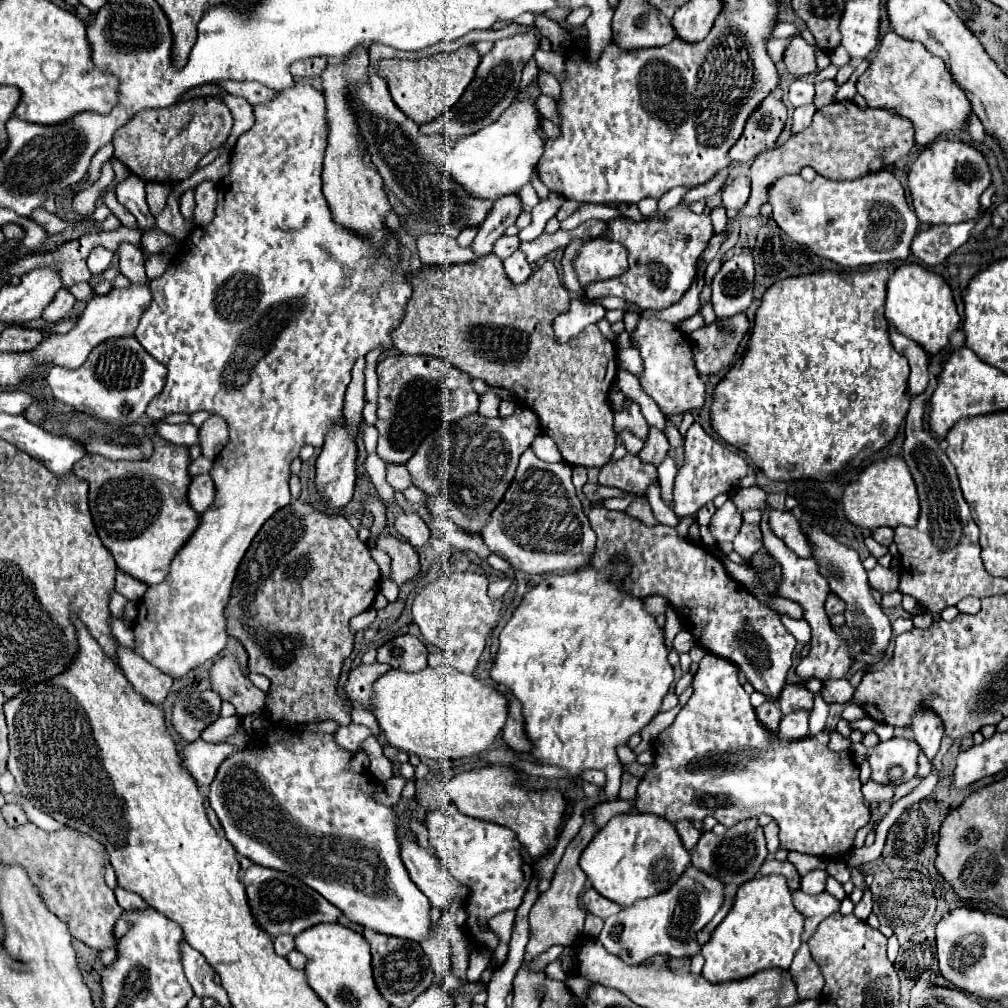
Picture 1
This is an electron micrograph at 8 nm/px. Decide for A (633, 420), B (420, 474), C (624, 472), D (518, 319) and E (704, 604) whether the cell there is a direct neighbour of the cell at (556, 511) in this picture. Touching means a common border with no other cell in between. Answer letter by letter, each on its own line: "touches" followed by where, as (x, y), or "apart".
A: apart
B: touches (506, 490)
C: apart
D: touches (567, 463)
E: touches (594, 533)

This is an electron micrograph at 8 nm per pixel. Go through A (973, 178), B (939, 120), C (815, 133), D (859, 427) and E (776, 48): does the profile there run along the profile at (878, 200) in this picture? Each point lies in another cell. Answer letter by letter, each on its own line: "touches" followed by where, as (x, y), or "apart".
A: touches (916, 214)
B: apart
C: touches (848, 179)
D: touches (863, 268)
E: apart

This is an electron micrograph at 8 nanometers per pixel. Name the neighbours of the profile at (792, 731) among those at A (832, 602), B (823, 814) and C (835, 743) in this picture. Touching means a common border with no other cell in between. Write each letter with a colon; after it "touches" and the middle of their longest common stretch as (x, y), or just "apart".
A: apart
B: touches (791, 740)
C: apart

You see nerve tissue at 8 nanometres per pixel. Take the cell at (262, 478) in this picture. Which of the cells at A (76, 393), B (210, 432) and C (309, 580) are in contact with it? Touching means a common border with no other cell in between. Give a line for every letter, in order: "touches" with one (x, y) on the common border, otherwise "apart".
A: touches (156, 361)
B: touches (228, 431)
C: touches (240, 562)

